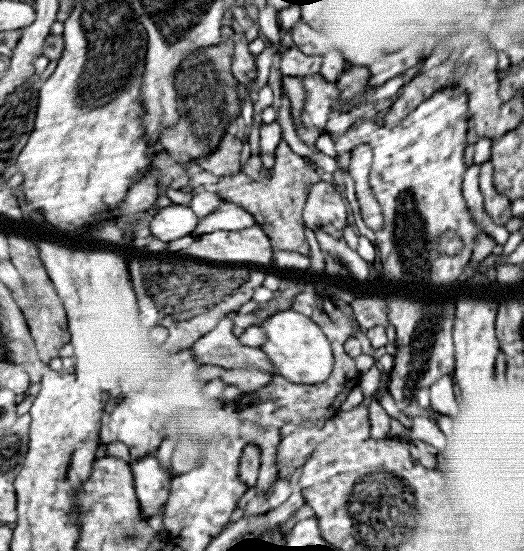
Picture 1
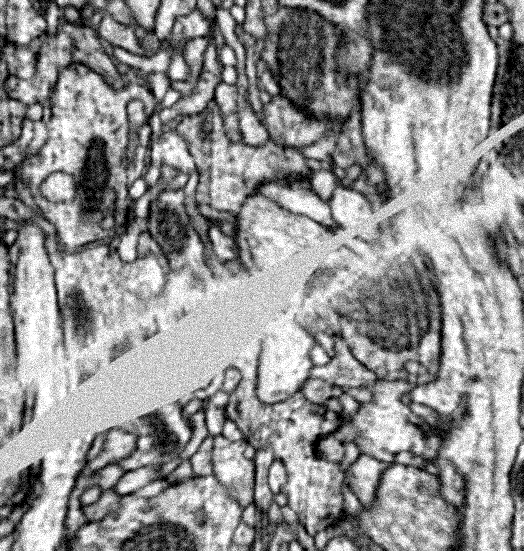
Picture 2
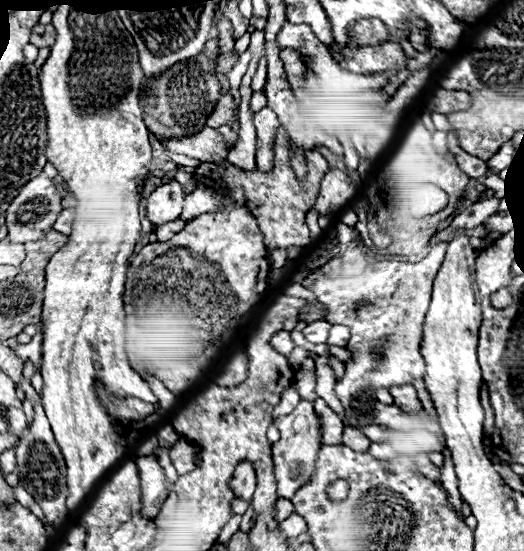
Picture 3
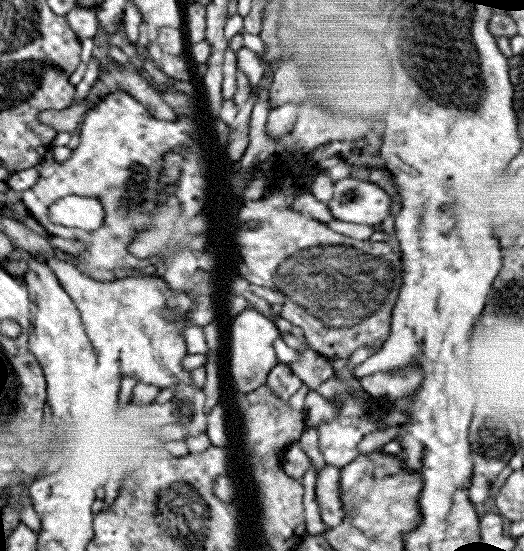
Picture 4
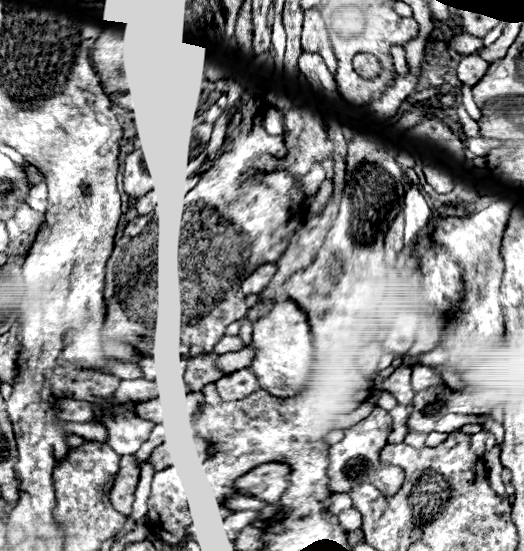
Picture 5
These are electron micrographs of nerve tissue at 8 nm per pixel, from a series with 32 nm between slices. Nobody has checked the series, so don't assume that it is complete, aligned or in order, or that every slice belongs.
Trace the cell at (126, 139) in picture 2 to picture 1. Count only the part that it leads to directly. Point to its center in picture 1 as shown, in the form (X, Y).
(415, 171)

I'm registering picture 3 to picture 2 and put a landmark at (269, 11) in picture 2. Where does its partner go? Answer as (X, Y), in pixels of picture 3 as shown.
(214, 54)

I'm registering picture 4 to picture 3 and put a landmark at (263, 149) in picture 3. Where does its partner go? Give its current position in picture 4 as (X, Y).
(239, 134)

